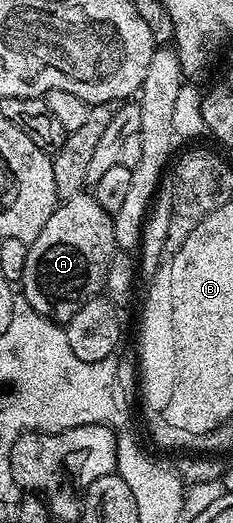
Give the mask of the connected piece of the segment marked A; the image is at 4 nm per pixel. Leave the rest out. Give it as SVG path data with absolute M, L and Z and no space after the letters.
M78 193L72 195L70 199L58 202L57 207L51 213L51 217L47 217L47 225L43 225L43 229L39 233L39 237L35 237L35 241L29 244L29 252L27 253L27 266L23 268L23 277L19 284L20 294L31 305L31 309L35 309L35 313L39 313L43 317L53 320L54 323L66 324L75 313L79 313L79 309L91 298L100 296L105 286L105 278L107 277L107 269L111 265L115 252L118 250L115 241L115 233L113 232L113 216L106 213L103 205L99 205L97 198L91 193Z

